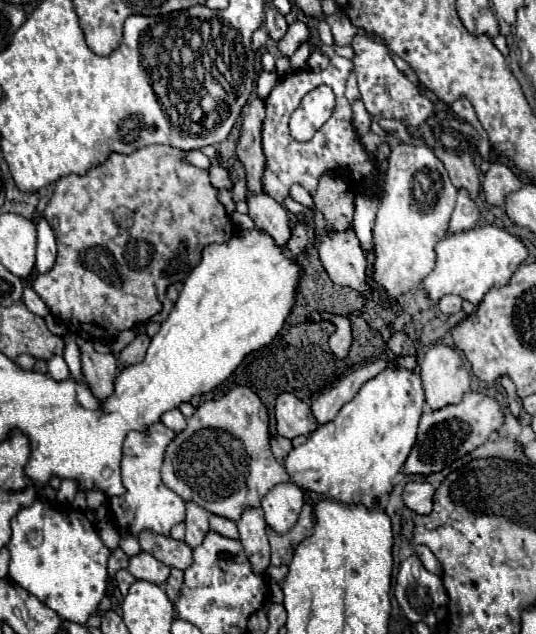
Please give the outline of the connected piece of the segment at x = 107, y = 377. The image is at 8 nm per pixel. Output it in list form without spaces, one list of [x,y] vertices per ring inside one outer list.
[[[79,337],[79,347],[81,347],[81,363],[83,363],[83,377],[89,385],[89,389],[93,389],[93,395],[105,403],[105,397],[109,397],[109,393],[113,393],[113,381],[117,379],[119,373],[119,365],[115,355],[101,355],[93,349],[91,341],[81,341]]]

